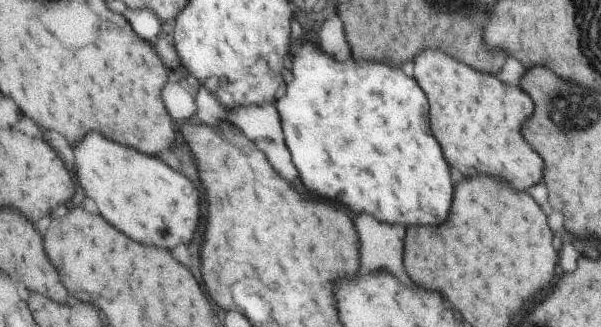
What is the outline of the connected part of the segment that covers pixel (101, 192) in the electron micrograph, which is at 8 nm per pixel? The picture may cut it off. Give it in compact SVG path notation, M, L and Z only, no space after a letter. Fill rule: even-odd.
M97 132L89 134L79 144L75 148L75 154L77 154L79 180L85 188L85 192L101 208L101 216L105 216L105 220L109 220L123 234L127 234L135 242L141 242L147 246L169 248L169 250L173 250L181 244L193 242L193 238L201 226L201 190L187 176L175 172L159 158L145 156L133 148L119 146Z

